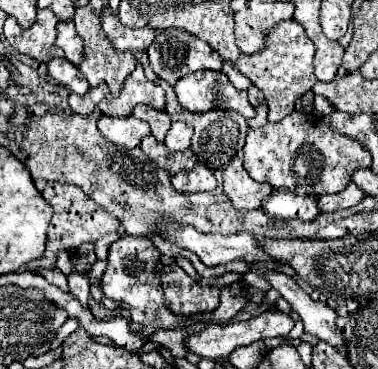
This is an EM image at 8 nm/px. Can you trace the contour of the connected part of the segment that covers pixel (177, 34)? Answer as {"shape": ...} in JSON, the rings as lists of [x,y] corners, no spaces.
{"shape":[[[166,29],[166,31],[158,33],[156,39],[152,41],[152,45],[148,47],[148,57],[150,57],[150,65],[152,65],[154,73],[160,79],[168,81],[170,85],[176,85],[188,73],[194,73],[200,69],[214,69],[214,71],[222,69],[222,57],[216,55],[216,51],[212,51],[204,41],[196,39],[194,35],[190,35],[184,29]]]}

